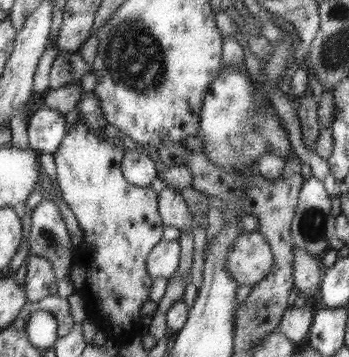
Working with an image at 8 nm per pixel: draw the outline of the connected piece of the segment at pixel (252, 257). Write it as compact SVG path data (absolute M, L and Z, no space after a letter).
M258 230L245 232L229 247L225 267L237 280L238 287L260 283L273 269L272 246Z

